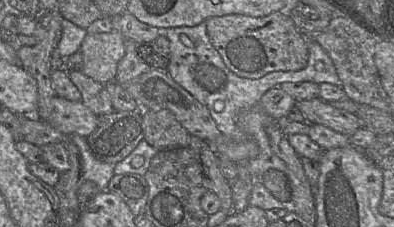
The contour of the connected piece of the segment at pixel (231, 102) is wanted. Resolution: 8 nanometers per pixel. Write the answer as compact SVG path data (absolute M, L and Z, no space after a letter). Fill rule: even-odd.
M206 22L193 27L158 28L159 35L164 35L170 41L169 65L167 73L170 77L186 89L194 98L205 106L218 127L218 130L227 138L236 142L246 139L254 140L259 146L257 158L249 160L249 170L256 180L261 180L265 172L275 169L286 174L293 174L300 180L295 171L279 158L270 145L267 133L268 126L279 127L277 120L261 109L259 103L263 94L268 90L279 87L285 82L314 82L317 84L329 83L342 87L333 61L313 39L308 39L309 57L307 66L298 71L275 71L259 79L249 79L237 76L227 68L220 54L211 44L206 30ZM216 101L224 103L224 109L217 112L214 108Z

